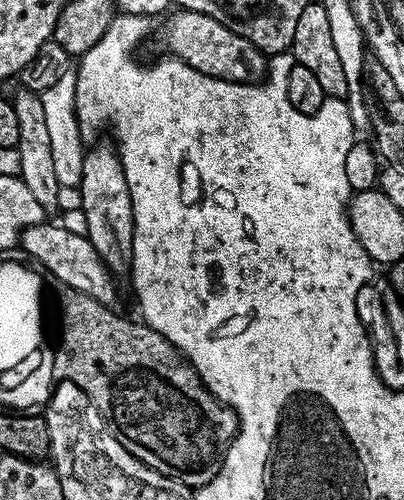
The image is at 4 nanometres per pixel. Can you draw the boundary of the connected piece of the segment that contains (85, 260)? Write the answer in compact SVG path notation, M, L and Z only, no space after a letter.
M51 222L35 224L20 233L19 247L25 248L45 273L52 272L53 281L74 286L74 290L90 294L90 298L103 304L115 305L117 277L102 262L98 250L94 250L94 246L83 231L71 232L70 229Z

